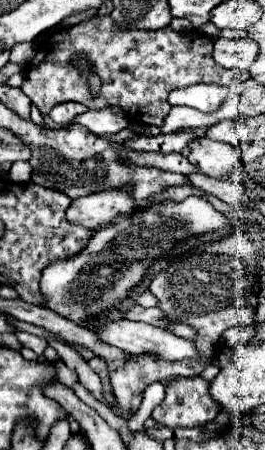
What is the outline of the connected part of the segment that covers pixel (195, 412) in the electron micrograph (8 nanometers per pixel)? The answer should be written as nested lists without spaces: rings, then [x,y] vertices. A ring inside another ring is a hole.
[[[201,377],[173,379],[167,385],[167,395],[159,407],[153,409],[151,419],[161,427],[201,427],[213,421],[219,405],[207,395],[209,383]]]

